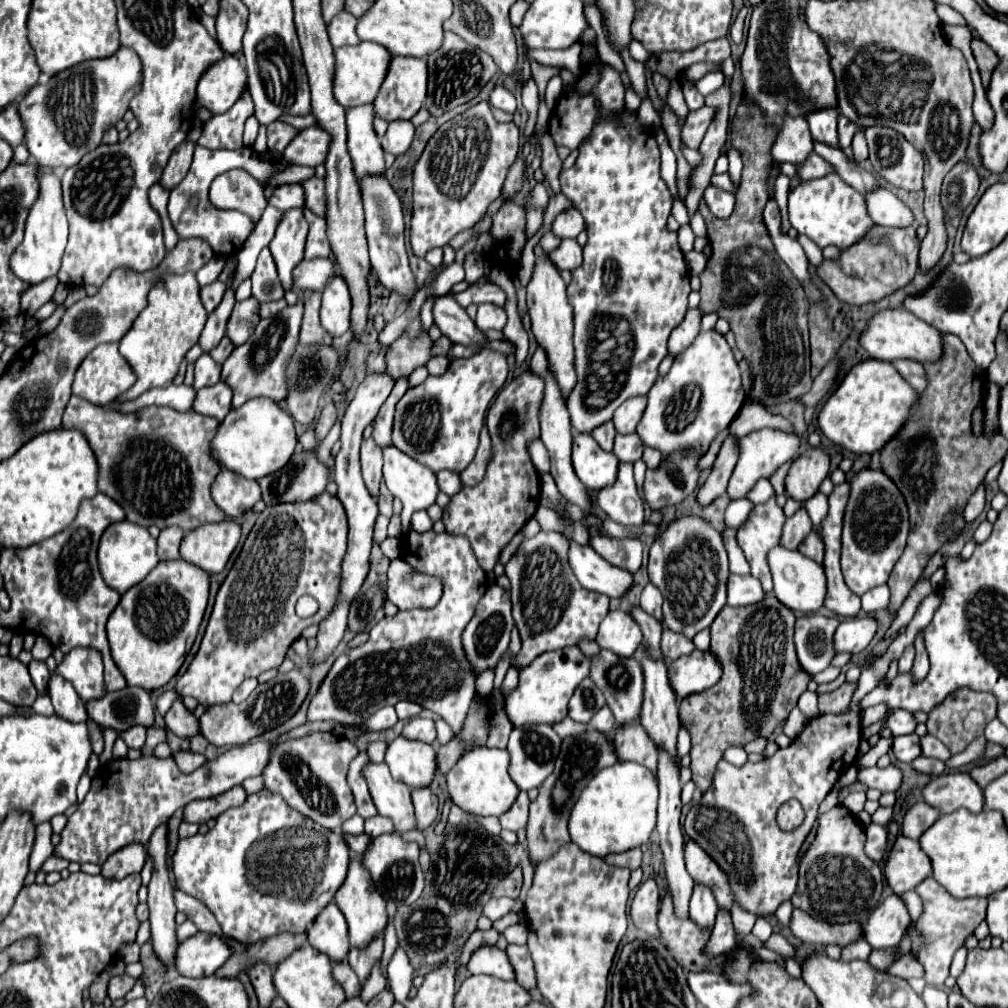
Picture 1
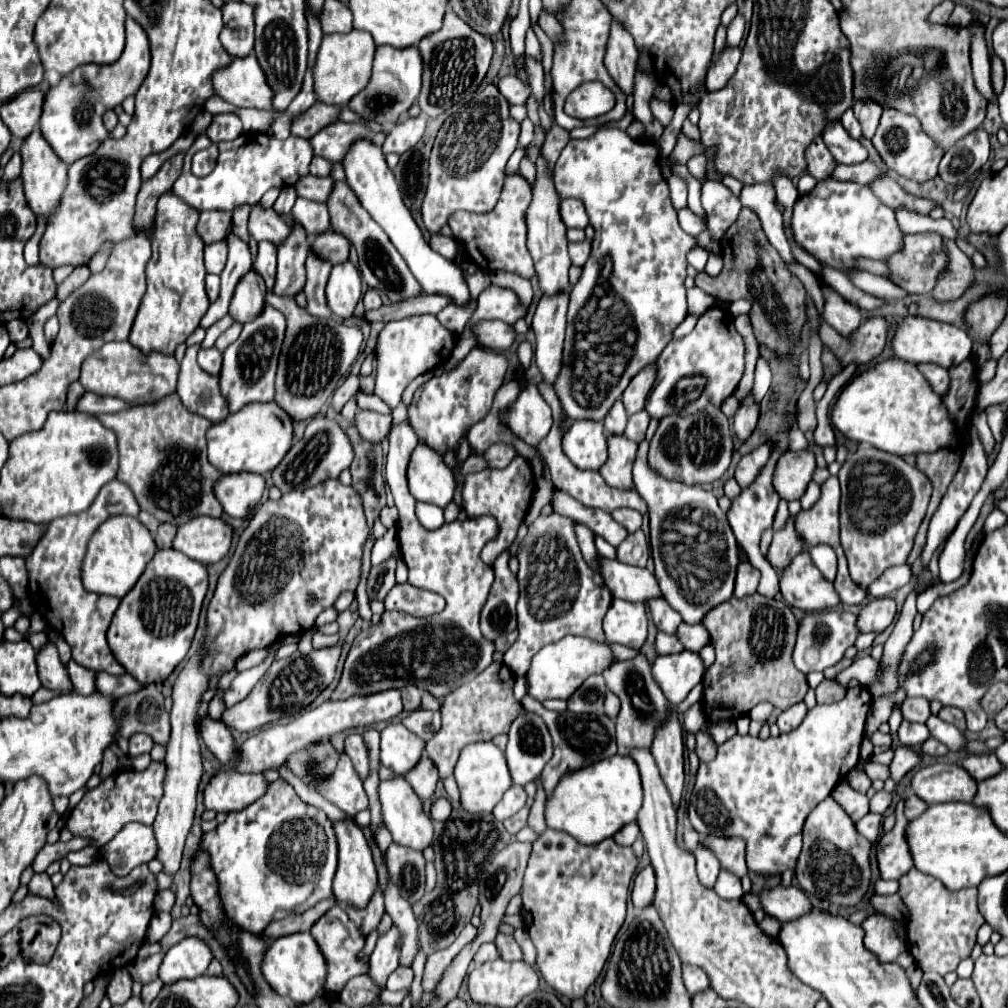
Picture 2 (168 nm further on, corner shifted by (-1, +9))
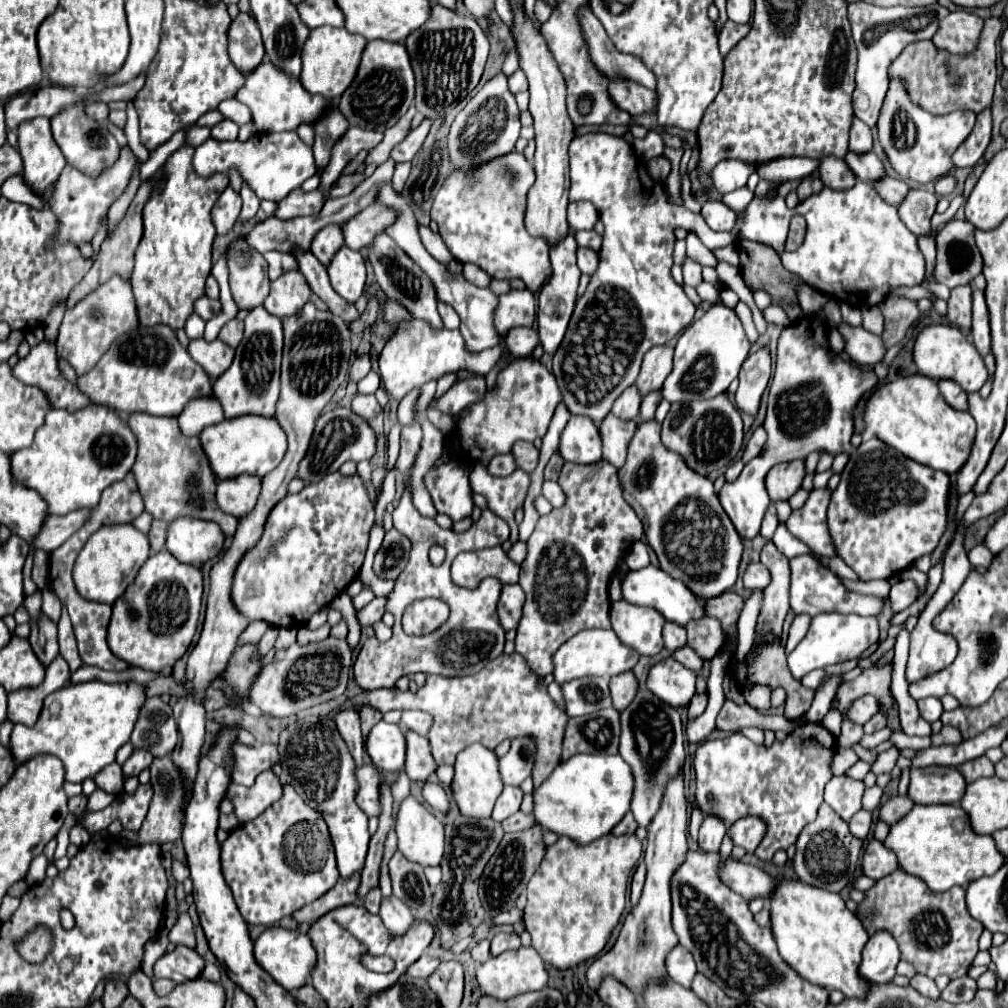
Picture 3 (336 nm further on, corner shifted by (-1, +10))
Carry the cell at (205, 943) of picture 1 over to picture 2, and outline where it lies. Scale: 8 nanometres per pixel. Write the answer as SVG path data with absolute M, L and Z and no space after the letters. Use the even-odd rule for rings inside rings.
M185 938L167 950L159 968L159 978L165 984L173 984L183 978L197 978L205 974L211 958L211 950L203 940Z

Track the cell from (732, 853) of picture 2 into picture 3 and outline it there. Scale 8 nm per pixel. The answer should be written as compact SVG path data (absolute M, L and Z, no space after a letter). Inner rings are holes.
M747 817L747 819L735 821L727 829L727 835L735 847L743 847L747 853L753 853L761 843L761 837L765 835L765 825L755 817Z

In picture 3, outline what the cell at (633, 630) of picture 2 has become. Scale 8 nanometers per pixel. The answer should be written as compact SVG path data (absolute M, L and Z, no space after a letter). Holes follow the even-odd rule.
M625 599L611 603L611 629L621 643L641 655L657 655L663 649L661 627L665 617L651 607L631 605Z

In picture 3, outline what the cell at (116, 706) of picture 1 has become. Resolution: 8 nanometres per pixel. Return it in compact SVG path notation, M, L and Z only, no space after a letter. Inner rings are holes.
M147 697L135 729L131 733L133 747L147 749L155 757L169 755L177 743L177 725L173 721L173 711L159 697Z

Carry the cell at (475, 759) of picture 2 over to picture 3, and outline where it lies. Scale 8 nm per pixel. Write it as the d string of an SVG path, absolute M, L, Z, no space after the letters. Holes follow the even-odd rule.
M473 743L469 747L465 747L455 761L455 777L451 783L451 791L453 797L459 805L459 811L465 817L491 817L493 805L497 801L497 797L503 791L503 781L501 781L501 773L499 773L499 759L495 755L495 751L487 749L481 743Z

